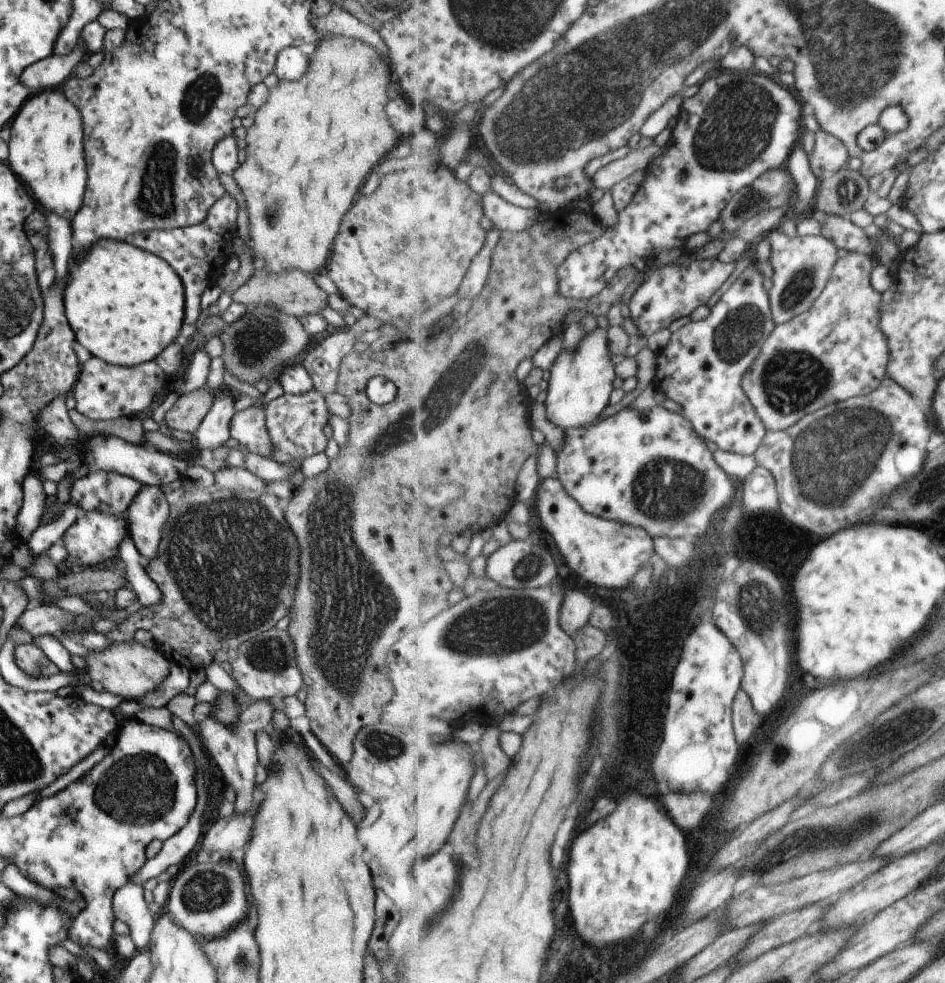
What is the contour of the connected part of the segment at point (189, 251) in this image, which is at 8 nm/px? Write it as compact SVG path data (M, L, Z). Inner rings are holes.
M228 193L221 195L207 210L201 222L176 229L146 230L133 234L131 244L157 255L167 262L181 279L184 292L182 324L196 324L199 310L199 296L211 284L211 274L219 270L219 262L225 262L231 254L232 238L236 236L236 203Z

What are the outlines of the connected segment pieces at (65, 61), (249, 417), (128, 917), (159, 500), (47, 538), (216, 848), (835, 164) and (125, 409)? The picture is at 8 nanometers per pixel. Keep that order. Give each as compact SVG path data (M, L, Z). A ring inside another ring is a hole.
M78 42L66 55L49 55L35 61L19 73L19 82L31 92L38 93L49 88L57 88L71 72L82 55L83 43Z
M261 405L238 410L230 418L229 436L237 441L243 451L269 458L272 444L264 423Z
M129 881L113 893L110 902L114 918L127 924L130 930L128 934L137 950L145 950L154 923L146 908L144 891L142 886Z
M141 485L126 508L128 536L147 560L156 558L161 529L168 517L168 504L160 487Z
M67 503L63 512L57 518L47 524L40 524L31 534L26 544L31 558L37 558L41 554L47 554L49 546L56 540L62 540L63 533L73 521L75 521L75 510L77 507Z
M220 816L216 822L213 822L209 826L209 830L205 832L203 840L199 844L199 849L197 851L195 850L195 853L199 851L220 852L222 858L228 858L229 852L247 846L249 832L251 832L251 824L247 822L247 816L229 816L227 820L221 820Z
M820 128L808 158L813 174L822 181L845 167L850 154L842 140Z
M169 343L155 358L130 367L112 365L90 356L80 365L80 373L72 387L75 410L93 422L113 422L113 418L119 416L134 418L141 410L149 410L149 406L153 406L153 396L167 386L168 376L181 368L182 347Z

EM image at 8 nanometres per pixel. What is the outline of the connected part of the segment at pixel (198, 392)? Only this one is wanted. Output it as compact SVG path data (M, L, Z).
M208 388L193 389L181 393L164 413L167 428L194 433L213 402L214 392Z

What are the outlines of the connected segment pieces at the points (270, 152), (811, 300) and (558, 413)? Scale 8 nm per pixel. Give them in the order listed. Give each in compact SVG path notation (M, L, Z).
M327 35L315 42L314 51L308 56L307 68L302 77L294 81L278 80L274 86L268 88L266 99L254 109L251 126L246 128L244 136L245 160L232 172L232 178L243 194L247 212L249 212L248 230L253 260L261 262L264 271L278 273L287 270L287 268L299 268L301 272L307 272L307 274L317 272L317 270L319 273L323 272L325 260L327 260L329 250L331 250L331 242L339 230L339 220L351 208L351 202L357 194L357 188L361 188L365 176L385 156L387 148L389 150L393 148L391 156L397 154L395 148L399 146L399 139L393 128L389 126L387 116L385 116L385 108L383 108L387 102L387 96L385 96L387 86L389 86L389 70L383 64L383 60L379 58L379 54L369 46L369 43L365 44L365 42L359 42L359 40L343 35Z
M780 229L766 234L771 245L770 262L773 270L769 290L772 315L777 325L807 312L824 293L839 258L839 247L825 235L791 237Z
M607 328L590 332L575 348L563 349L550 370L548 393L544 405L547 418L558 427L578 429L597 422L603 410L609 406L615 388L615 362L609 350Z

